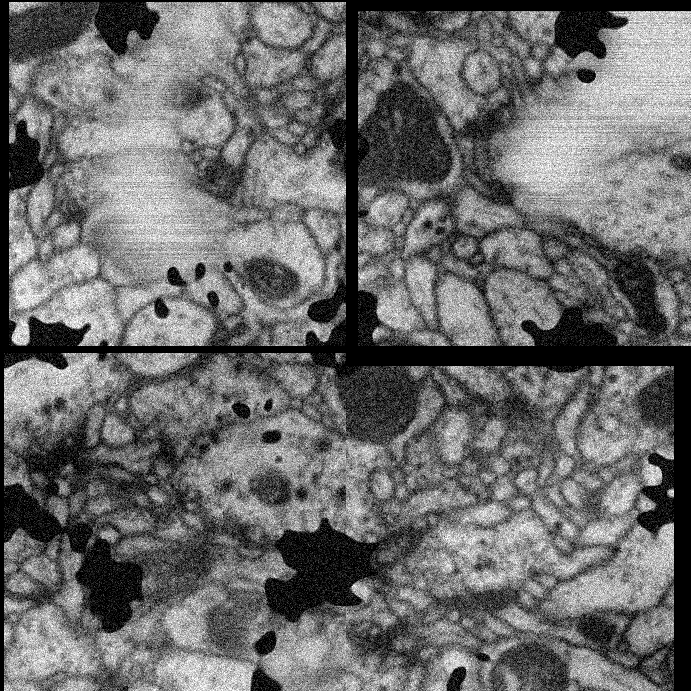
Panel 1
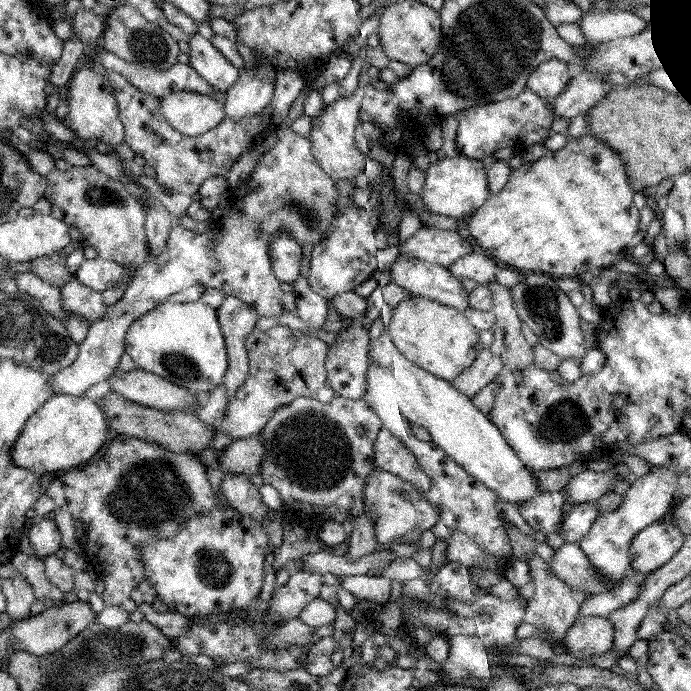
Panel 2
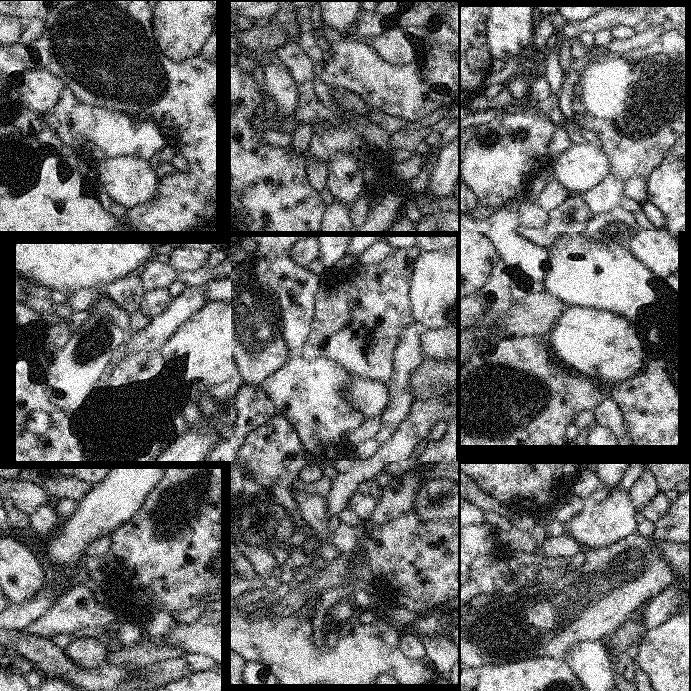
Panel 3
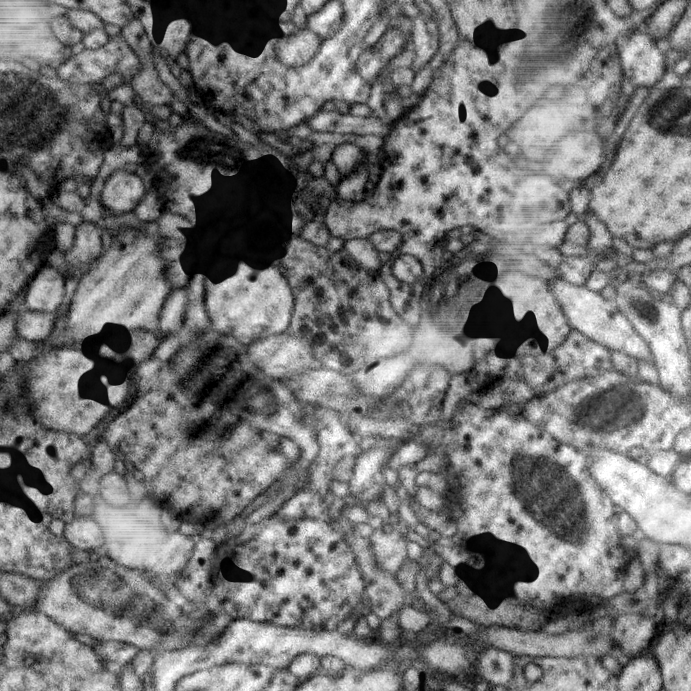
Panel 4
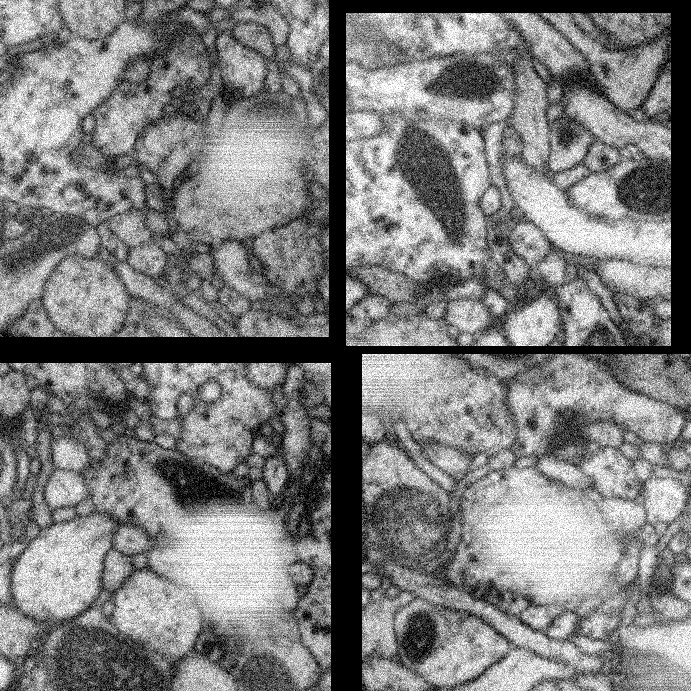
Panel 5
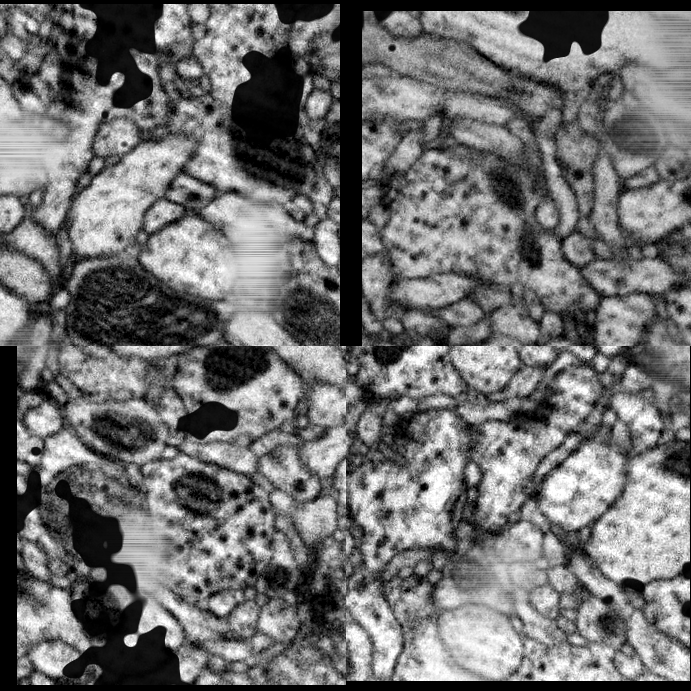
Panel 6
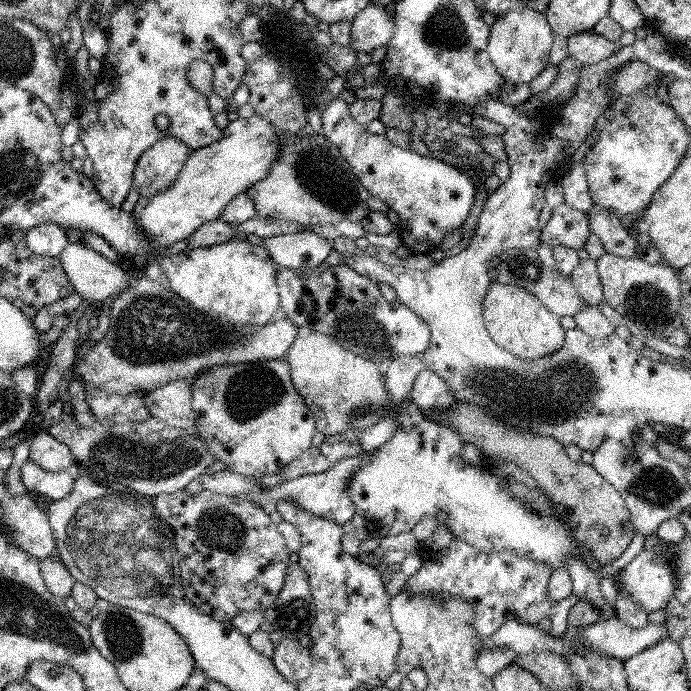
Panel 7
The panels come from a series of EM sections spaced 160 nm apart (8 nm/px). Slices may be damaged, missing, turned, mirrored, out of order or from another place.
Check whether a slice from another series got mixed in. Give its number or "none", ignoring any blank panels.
none

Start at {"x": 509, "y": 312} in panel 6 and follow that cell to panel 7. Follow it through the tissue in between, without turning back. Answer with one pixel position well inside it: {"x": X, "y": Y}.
{"x": 519, "y": 690}

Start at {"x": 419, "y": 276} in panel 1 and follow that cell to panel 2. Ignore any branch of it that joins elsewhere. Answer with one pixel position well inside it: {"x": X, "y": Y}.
{"x": 309, "y": 306}

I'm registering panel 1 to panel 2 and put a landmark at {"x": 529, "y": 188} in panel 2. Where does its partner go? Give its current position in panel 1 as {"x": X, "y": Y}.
{"x": 641, "y": 175}

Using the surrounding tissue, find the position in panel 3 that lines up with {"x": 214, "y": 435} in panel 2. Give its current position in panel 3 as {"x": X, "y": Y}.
{"x": 430, "y": 374}

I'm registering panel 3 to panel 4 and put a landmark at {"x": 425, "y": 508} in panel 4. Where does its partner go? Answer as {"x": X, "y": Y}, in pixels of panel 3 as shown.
{"x": 303, "y": 506}

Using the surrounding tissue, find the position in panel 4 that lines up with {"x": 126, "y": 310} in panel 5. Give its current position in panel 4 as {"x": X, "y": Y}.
{"x": 571, "y": 321}

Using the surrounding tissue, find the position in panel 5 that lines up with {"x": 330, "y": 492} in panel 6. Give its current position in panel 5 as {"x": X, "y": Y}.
{"x": 645, "y": 504}

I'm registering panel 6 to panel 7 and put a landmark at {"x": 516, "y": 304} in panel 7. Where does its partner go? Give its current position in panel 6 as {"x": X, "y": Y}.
{"x": 478, "y": 619}

